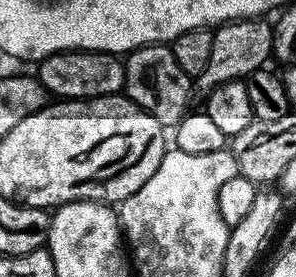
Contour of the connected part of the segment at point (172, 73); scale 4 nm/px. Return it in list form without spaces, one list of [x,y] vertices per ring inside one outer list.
[[[166,44],[139,46],[137,50],[129,51],[125,55],[124,61],[126,63],[126,85],[124,87],[126,97],[131,98],[140,108],[144,108],[144,112],[156,116],[156,120],[160,120],[163,126],[167,128],[177,126],[178,121],[188,112],[189,106],[186,105],[190,102],[192,79],[184,73],[180,68],[180,64],[176,64],[176,56],[173,49]]]

